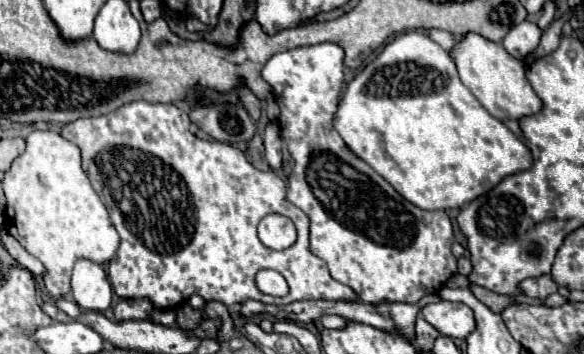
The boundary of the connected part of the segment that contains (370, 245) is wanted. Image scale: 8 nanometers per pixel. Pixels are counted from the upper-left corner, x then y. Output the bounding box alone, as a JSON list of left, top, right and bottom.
[263,43,457,303]

